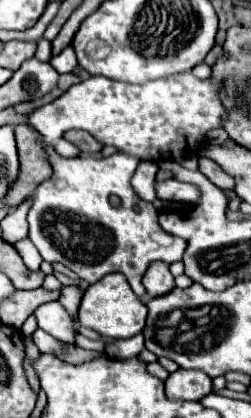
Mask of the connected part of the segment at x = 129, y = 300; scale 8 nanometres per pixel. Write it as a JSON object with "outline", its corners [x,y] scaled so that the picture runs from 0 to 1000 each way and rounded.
{"outline":[[[474,653],[418,658],[394,677],[371,677],[323,720],[315,739],[315,773],[386,792],[402,806],[442,806],[442,811],[506,811],[570,792],[586,763],[586,730],[506,687],[506,667]]]}

